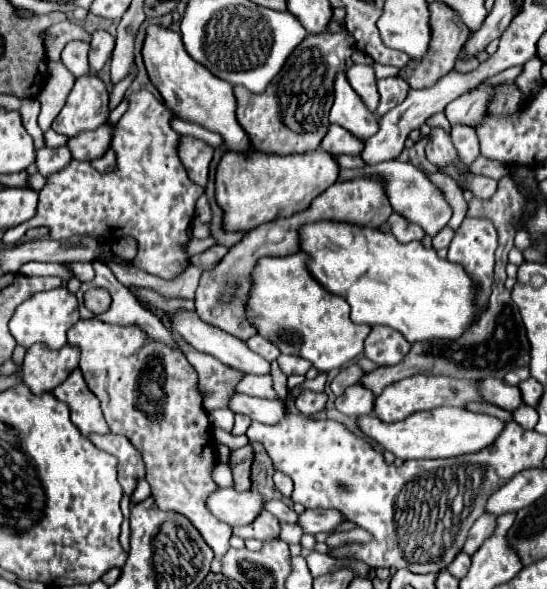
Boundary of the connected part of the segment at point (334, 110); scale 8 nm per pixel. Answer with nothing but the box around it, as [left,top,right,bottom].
[329,73,379,141]

